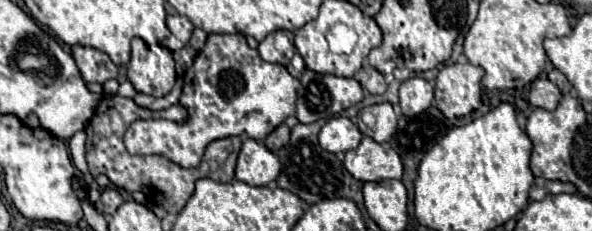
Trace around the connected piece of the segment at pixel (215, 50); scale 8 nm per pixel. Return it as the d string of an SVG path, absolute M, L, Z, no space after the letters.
M209 34L205 46L197 52L193 66L185 72L183 80L183 94L179 104L185 106L191 118L185 124L177 124L171 120L137 120L129 126L125 134L125 148L131 154L161 154L167 156L171 162L179 164L181 168L197 168L207 144L211 140L227 138L227 136L247 136L257 142L263 142L279 124L285 122L287 116L295 114L297 90L299 80L293 78L285 66L281 64L267 64L261 60L259 52L249 48L243 34Z

